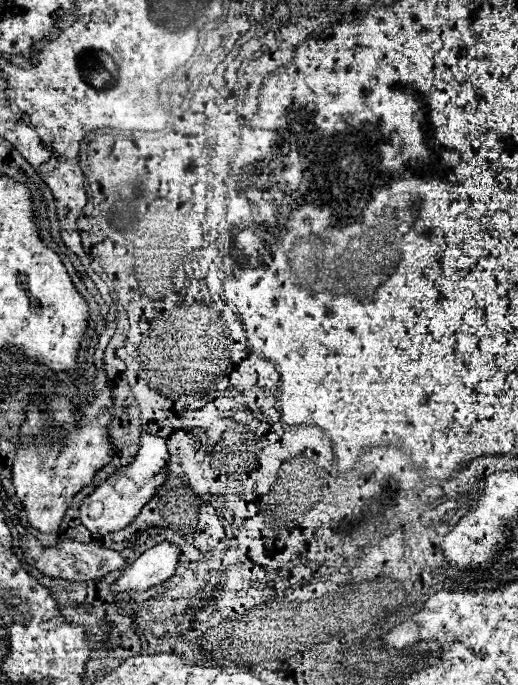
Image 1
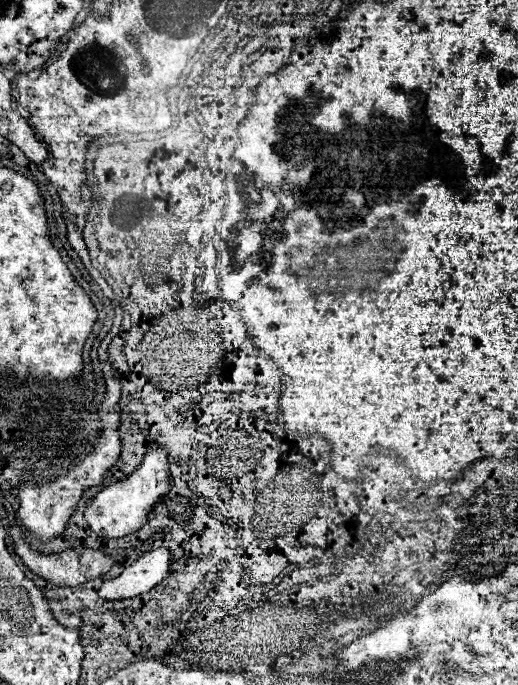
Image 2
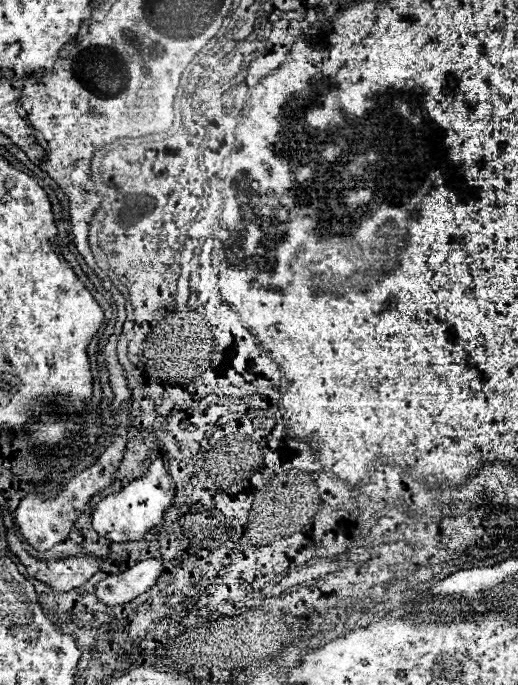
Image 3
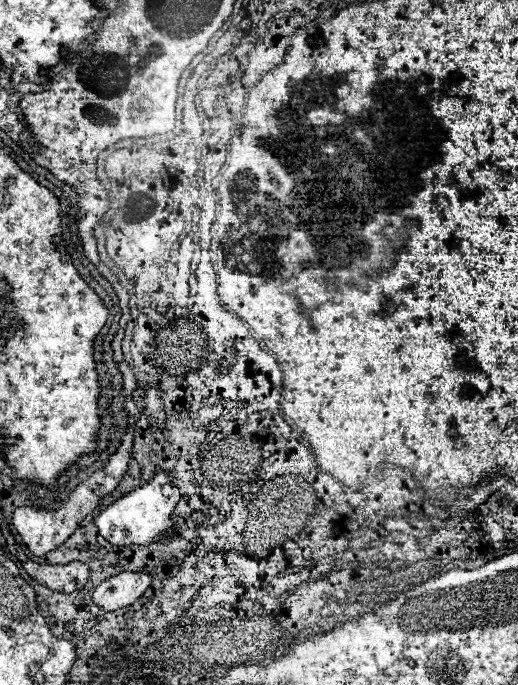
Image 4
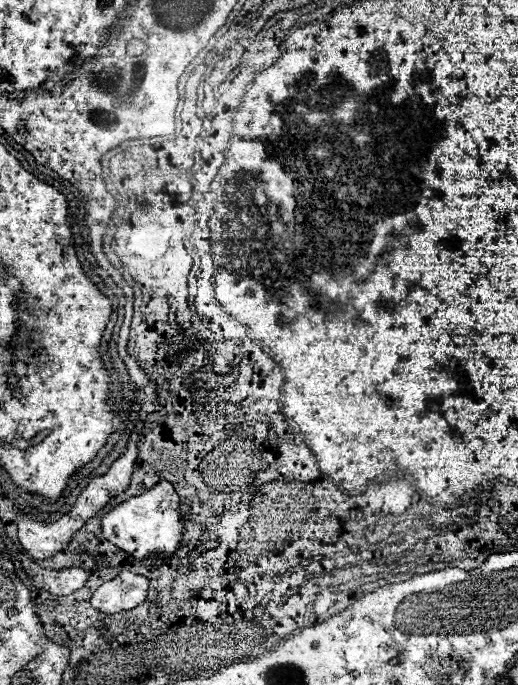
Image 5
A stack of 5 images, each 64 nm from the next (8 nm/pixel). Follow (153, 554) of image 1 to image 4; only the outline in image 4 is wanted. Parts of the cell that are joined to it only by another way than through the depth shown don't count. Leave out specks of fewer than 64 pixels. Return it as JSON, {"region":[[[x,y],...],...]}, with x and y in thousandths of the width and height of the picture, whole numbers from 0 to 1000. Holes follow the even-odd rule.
{"region":[[[232,835],[201,847],[178,867],[178,876],[197,891],[220,893],[266,879],[293,850],[290,838],[278,835]]]}

